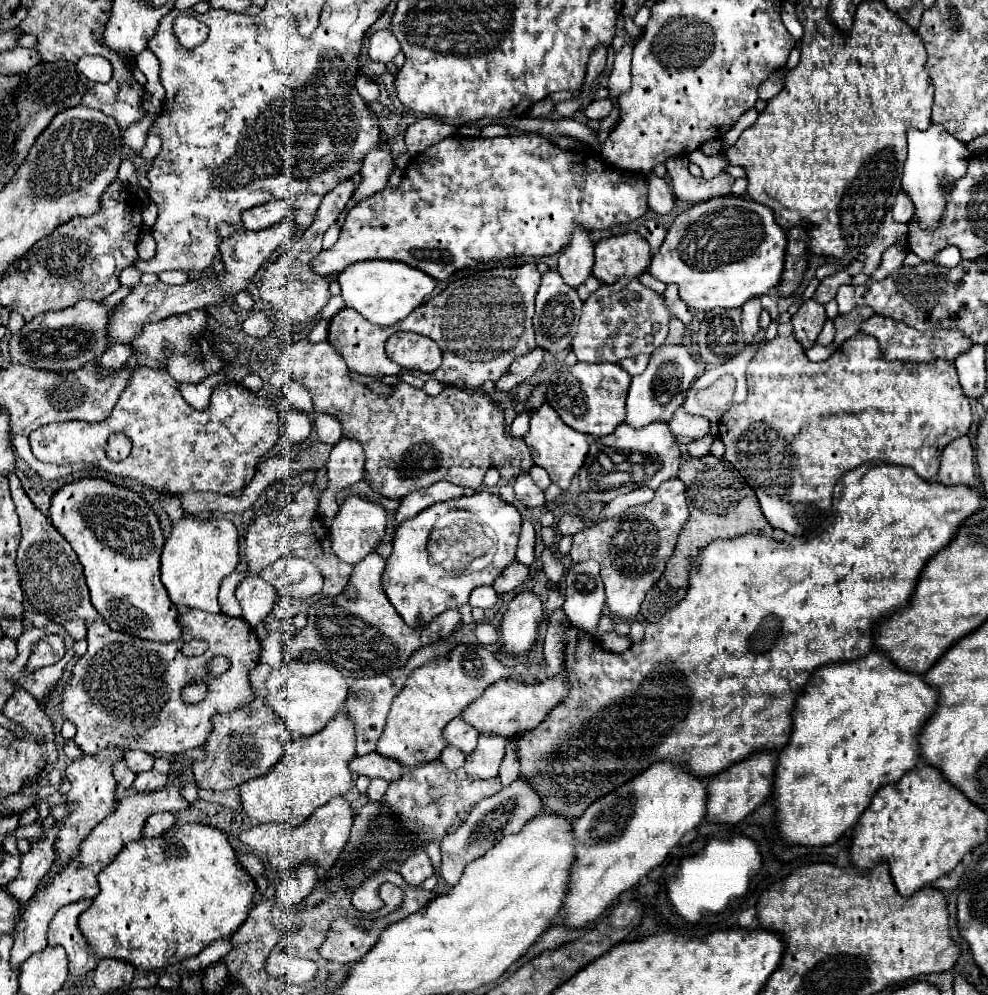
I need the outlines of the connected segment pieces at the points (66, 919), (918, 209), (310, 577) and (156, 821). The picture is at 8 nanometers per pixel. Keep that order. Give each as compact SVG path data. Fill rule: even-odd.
M81 900L63 906L53 922L49 924L49 944L63 946L69 958L69 974L71 976L85 976L93 972L97 966L97 954L89 946L87 938L81 934L77 918L91 906L91 900Z
M931 124L927 130L911 128L907 132L909 138L909 154L903 168L903 190L911 196L915 204L915 216L921 222L921 228L933 228L945 210L945 190L949 184L953 184L957 178L961 178L967 170L967 162L971 158L971 152L963 142L953 138L943 124Z
M279 558L269 564L261 574L279 596L293 596L293 598L309 598L319 594L323 588L321 572L303 558Z
M159 812L147 818L147 824L143 826L143 838L161 836L165 830L169 830L175 824L175 818L171 812Z

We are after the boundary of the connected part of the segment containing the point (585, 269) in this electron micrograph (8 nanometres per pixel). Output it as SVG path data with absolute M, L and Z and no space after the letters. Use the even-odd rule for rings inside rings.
M577 226L571 236L571 242L567 244L567 248L563 248L559 256L557 270L563 276L565 284L577 288L591 274L593 262L595 262L595 252L591 236L583 226Z

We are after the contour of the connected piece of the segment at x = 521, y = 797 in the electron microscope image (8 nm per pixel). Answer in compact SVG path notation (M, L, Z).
M517 776L517 780L513 780L509 786L501 788L501 792L497 792L495 796L485 798L479 804L475 804L475 808L471 810L471 814L467 816L467 820L455 832L447 834L441 840L443 862L441 862L439 874L443 876L443 880L449 886L455 886L469 862L473 862L479 856L483 856L501 838L519 832L519 828L523 828L523 824L527 820L531 820L533 816L537 816L543 810L545 810L543 808L543 798L537 796L535 788L531 788L531 784L527 784L527 780L523 780L523 776Z

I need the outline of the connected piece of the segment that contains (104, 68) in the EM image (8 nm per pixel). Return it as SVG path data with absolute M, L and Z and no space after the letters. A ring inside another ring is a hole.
M99 55L83 56L79 60L79 70L93 82L107 83L112 78L111 63Z

